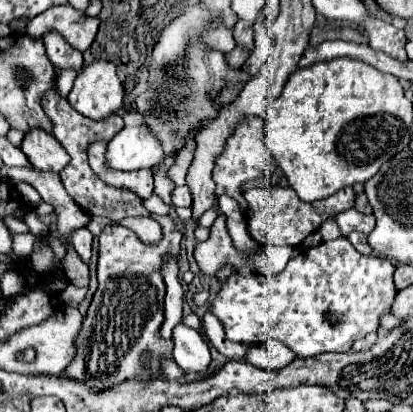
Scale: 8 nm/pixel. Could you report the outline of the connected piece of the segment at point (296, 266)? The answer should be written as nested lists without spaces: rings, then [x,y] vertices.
[[[338,237],[334,241],[324,241],[318,247],[298,253],[278,275],[230,275],[218,291],[218,295],[214,297],[214,301],[210,303],[208,311],[222,321],[230,341],[264,343],[268,339],[278,339],[286,343],[298,357],[314,357],[328,351],[344,353],[350,351],[356,339],[378,331],[380,315],[390,311],[390,303],[396,295],[392,275],[394,265],[388,259],[360,255],[346,237]]]

